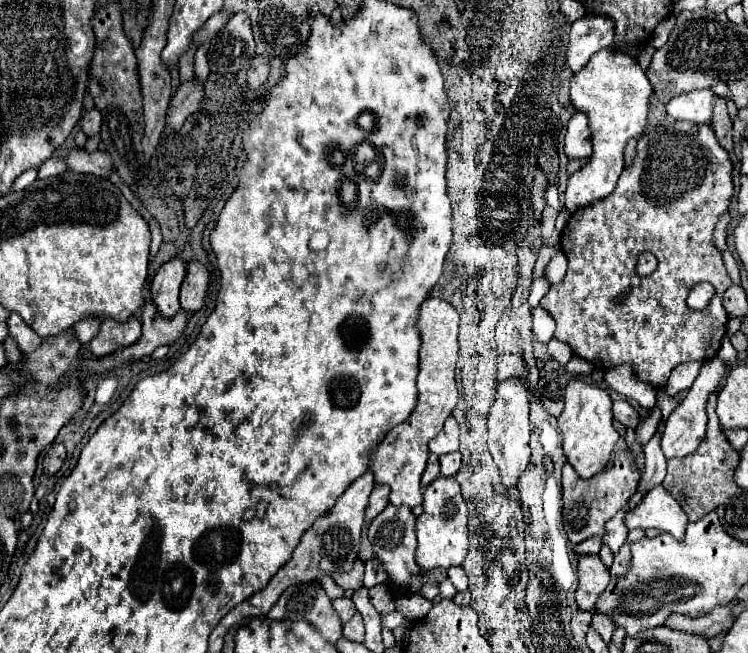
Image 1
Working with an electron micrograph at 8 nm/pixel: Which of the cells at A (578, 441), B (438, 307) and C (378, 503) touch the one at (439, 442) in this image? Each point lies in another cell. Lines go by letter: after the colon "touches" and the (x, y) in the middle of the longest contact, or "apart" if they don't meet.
A: apart
B: touches (437, 434)
C: apart

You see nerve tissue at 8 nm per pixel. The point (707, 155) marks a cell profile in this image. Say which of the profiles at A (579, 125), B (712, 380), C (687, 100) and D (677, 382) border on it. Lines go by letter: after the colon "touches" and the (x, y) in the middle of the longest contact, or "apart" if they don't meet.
A: apart
B: touches (709, 360)
C: touches (689, 121)
D: touches (677, 366)

